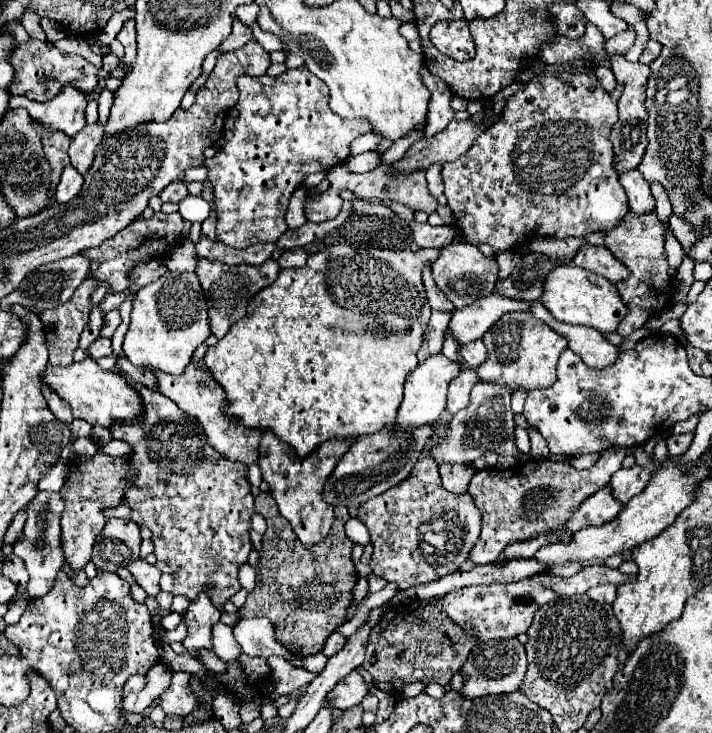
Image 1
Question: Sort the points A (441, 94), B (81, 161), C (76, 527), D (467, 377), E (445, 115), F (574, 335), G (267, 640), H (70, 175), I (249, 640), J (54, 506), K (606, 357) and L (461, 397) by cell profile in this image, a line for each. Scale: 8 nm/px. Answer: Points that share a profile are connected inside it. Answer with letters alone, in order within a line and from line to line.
A E
B
C
D L
F K
G I
H
J

